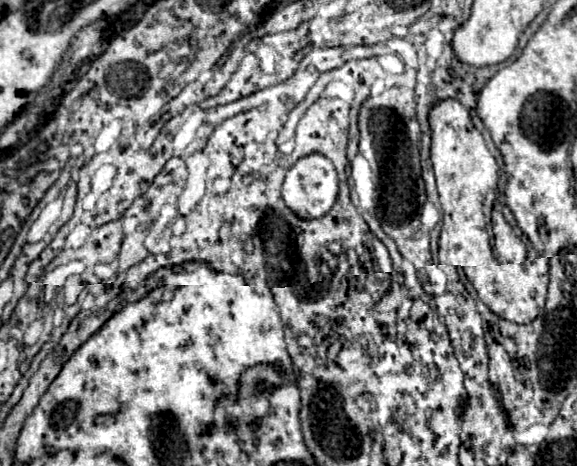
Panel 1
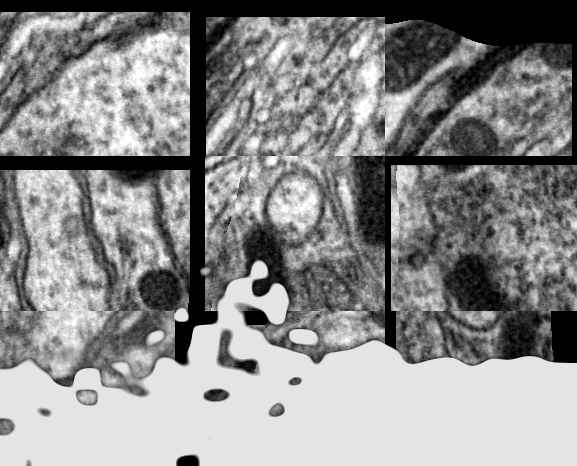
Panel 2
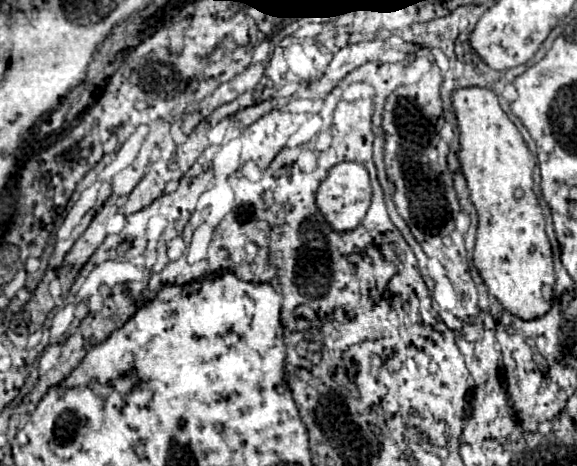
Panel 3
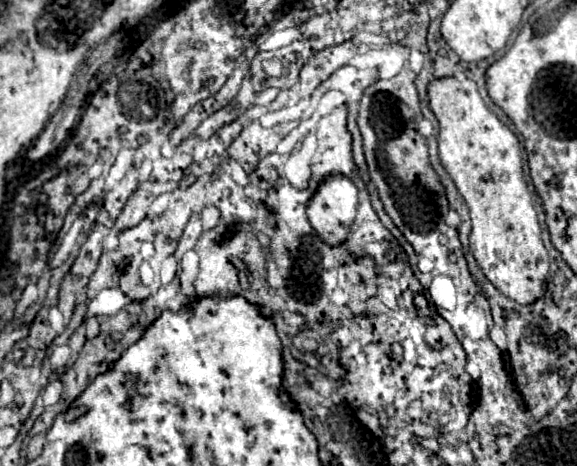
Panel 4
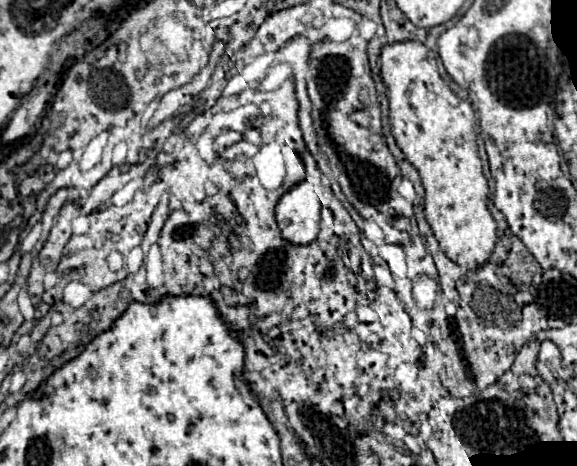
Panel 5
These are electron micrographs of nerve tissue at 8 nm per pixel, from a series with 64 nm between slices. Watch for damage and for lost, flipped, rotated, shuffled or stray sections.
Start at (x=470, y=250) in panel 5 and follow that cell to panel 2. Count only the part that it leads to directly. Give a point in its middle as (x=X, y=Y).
(x=69, y=291)

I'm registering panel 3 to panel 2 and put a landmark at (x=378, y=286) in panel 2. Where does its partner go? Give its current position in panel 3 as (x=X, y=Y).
(x=428, y=269)

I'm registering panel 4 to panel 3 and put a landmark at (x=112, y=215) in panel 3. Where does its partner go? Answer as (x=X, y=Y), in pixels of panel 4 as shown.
(x=104, y=239)

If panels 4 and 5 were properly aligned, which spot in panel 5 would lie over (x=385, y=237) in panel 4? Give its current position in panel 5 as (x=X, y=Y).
(x=337, y=203)

